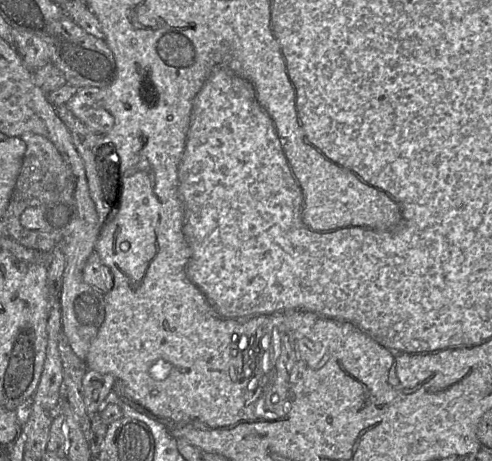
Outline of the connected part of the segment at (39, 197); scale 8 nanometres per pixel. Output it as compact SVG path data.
M27 132L20 138L26 143L26 151L6 213L2 219L3 232L27 248L50 252L56 244L53 237L48 233L23 227L20 216L27 207L48 204L58 198L65 185L66 166L55 145L46 137Z

